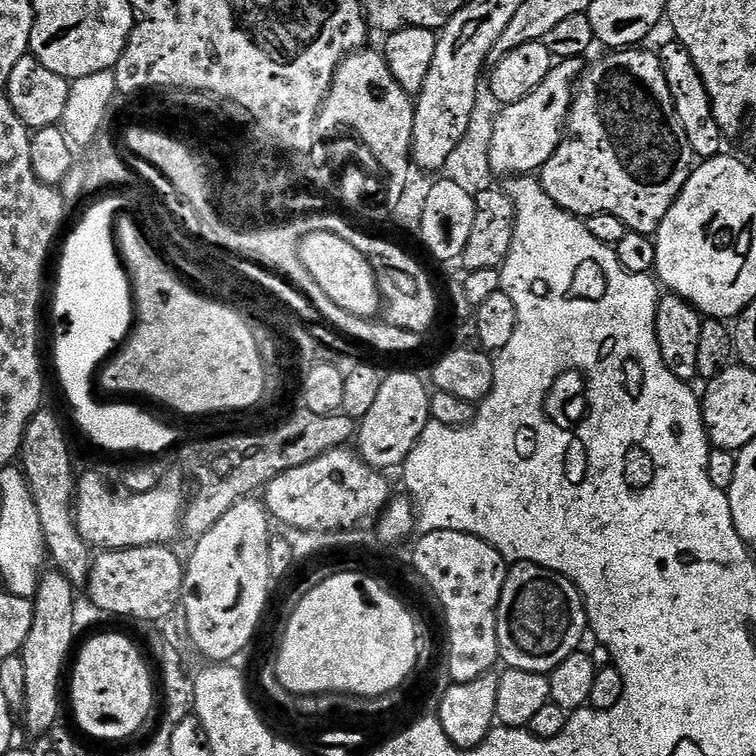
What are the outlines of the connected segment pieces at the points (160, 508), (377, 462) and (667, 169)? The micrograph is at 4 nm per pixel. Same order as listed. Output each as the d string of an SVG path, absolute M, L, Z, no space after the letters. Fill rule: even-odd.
M91 478L81 479L76 486L76 529L89 546L96 550L115 550L117 548L137 548L151 544L171 545L172 539L182 532L182 496L172 488L152 486L152 496L128 496L128 492L112 492L111 486Z
M389 371L370 414L366 414L366 418L358 424L358 451L363 460L372 468L399 469L411 457L422 430L426 430L432 420L431 401L430 388L425 377L423 380L412 372Z
M633 46L613 51L601 64L581 75L572 109L568 112L567 135L540 169L538 179L558 207L573 216L614 214L614 218L622 218L629 232L655 237L662 226L662 218L666 218L670 206L674 206L678 194L686 186L694 157L690 142L686 142L686 130L682 130L682 122L674 110L674 98L670 98L670 86L666 86L660 57L655 51L646 49Z

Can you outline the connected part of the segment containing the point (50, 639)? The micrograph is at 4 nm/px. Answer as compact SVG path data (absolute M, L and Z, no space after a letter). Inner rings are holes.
M55 570L45 571L40 578L38 594L32 600L34 606L34 622L30 626L30 634L26 638L22 655L26 662L26 698L22 715L24 728L32 736L47 737L52 729L61 723L60 720L60 679L65 679L64 663L73 655L72 643L76 640L76 596L72 584L63 574Z

